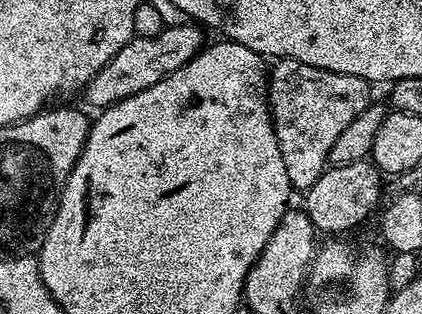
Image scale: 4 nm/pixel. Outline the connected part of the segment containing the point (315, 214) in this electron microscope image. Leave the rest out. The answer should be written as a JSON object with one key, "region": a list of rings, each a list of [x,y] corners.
{"region":[[[368,161],[337,167],[329,166],[303,196],[303,210],[308,212],[310,221],[317,232],[352,233],[348,231],[354,230],[372,210],[375,212],[381,206],[380,179],[382,180],[381,172]]]}

